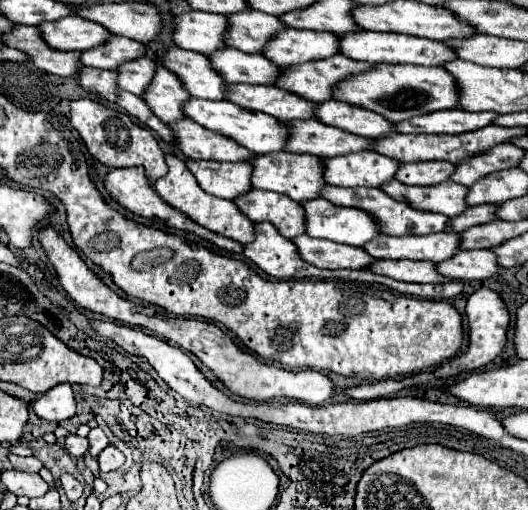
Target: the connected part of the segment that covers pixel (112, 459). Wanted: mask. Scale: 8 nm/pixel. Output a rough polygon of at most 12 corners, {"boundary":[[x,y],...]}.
{"boundary":[[108,444],[100,452],[100,472],[118,470],[124,454]]}

